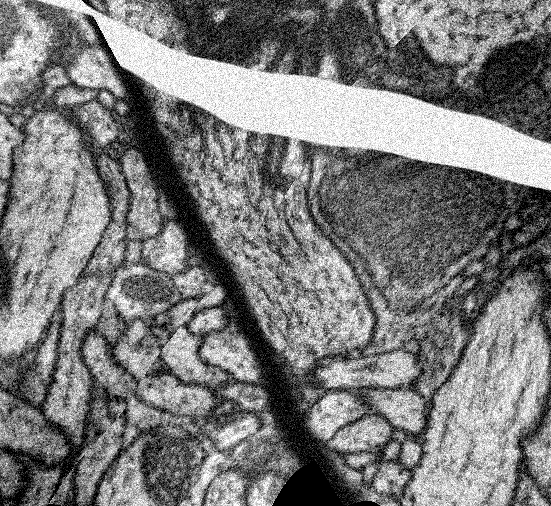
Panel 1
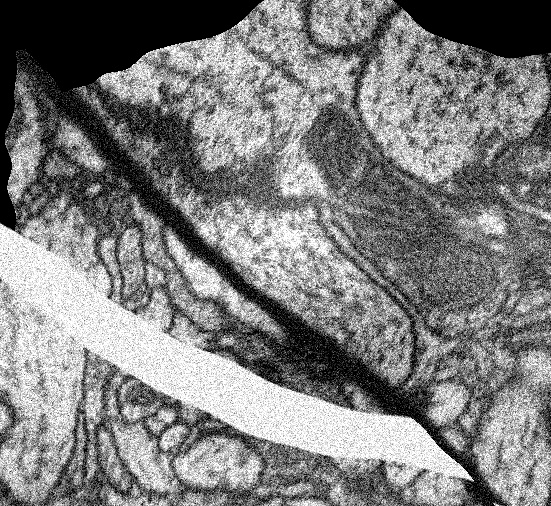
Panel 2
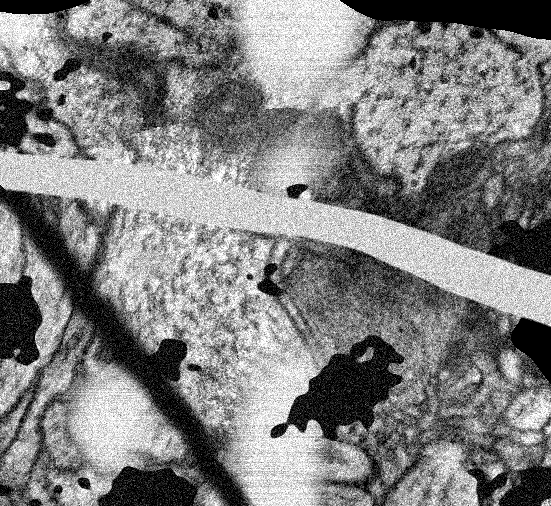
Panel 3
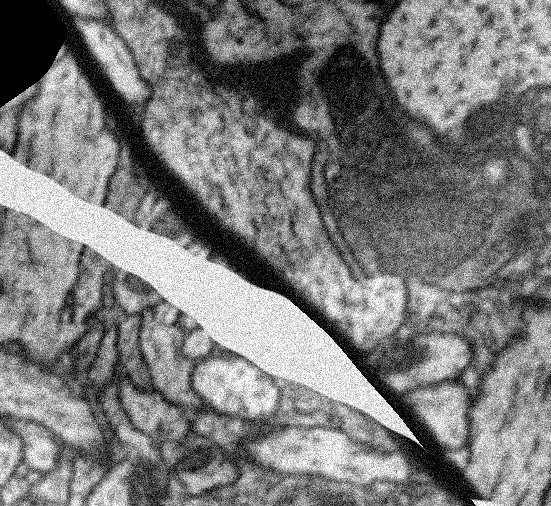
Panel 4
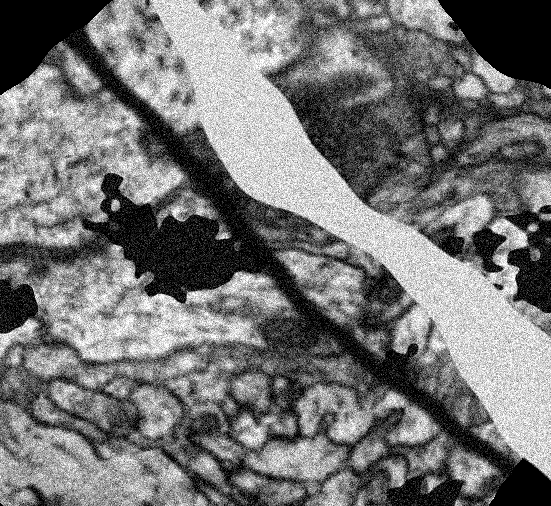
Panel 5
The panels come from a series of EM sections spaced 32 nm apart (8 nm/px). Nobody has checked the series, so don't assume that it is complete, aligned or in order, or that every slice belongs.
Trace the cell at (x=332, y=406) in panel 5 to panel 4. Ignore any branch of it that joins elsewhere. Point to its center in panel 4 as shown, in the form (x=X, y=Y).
(x=235, y=386)

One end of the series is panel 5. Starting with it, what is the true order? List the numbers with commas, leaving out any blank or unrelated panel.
5, 2, 4, 3, 1

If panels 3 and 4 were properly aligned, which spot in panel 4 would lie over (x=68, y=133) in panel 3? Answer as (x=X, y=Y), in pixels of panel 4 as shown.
(x=134, y=62)

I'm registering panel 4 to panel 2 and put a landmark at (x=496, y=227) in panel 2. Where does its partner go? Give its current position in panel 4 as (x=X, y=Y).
(x=498, y=178)

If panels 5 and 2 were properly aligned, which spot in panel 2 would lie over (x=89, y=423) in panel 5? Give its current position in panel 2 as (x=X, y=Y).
(x=119, y=280)

